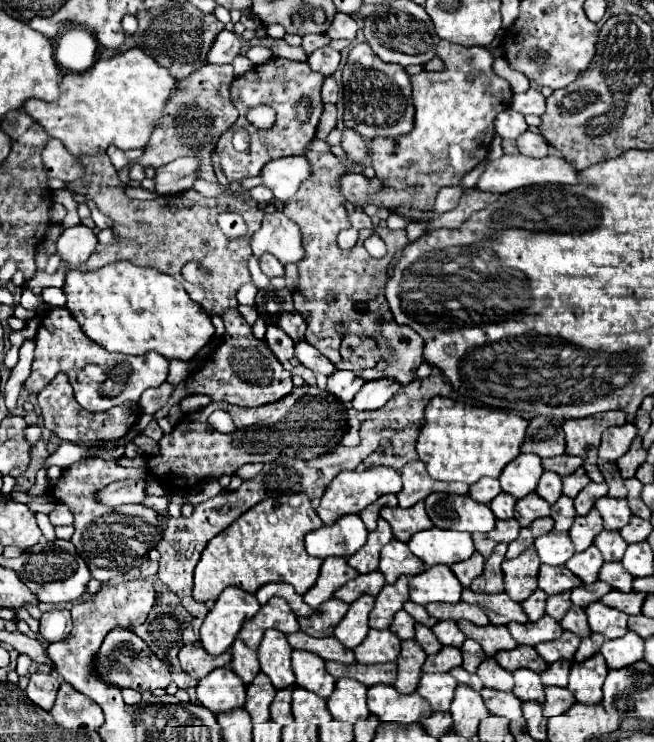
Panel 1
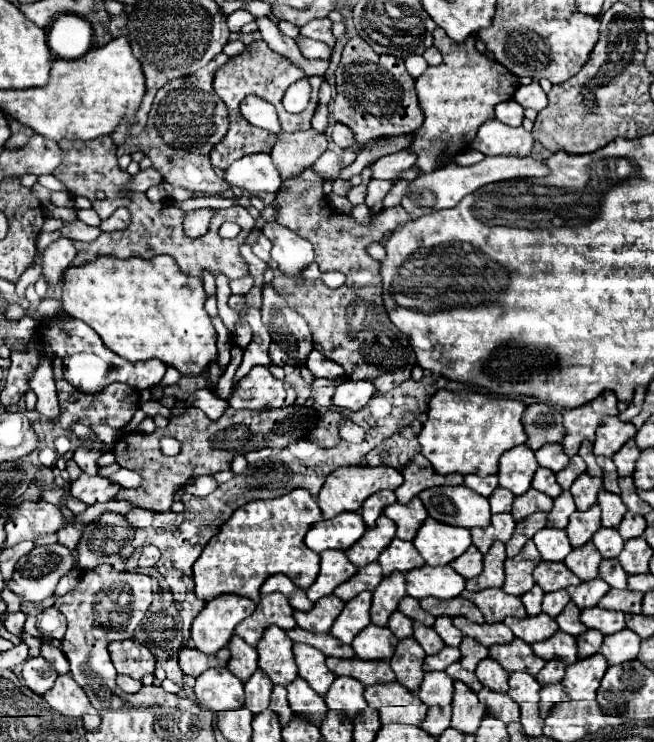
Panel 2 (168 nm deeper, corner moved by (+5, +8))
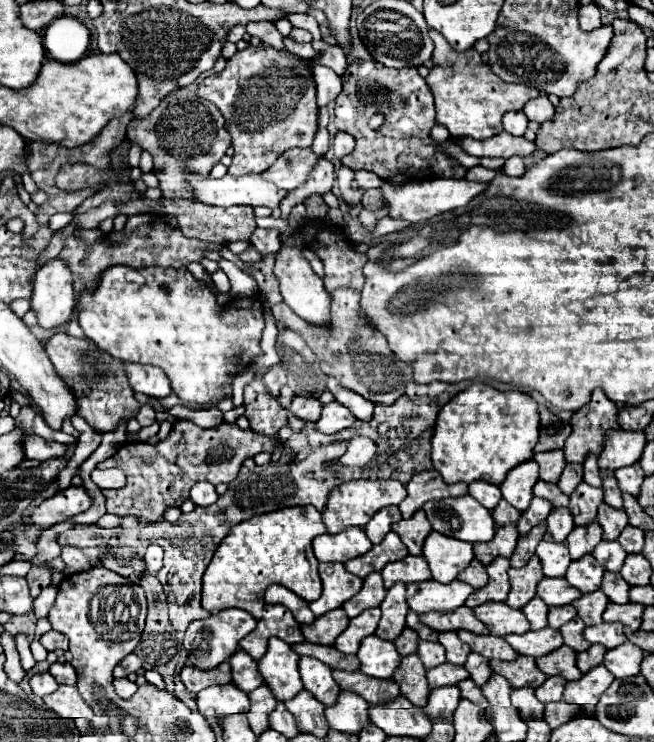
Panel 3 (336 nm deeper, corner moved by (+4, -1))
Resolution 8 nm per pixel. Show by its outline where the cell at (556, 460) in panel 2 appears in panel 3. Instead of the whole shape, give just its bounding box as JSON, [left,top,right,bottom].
[534,450,566,482]

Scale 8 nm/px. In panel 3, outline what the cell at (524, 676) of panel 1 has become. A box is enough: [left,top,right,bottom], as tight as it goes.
[510,688,544,718]

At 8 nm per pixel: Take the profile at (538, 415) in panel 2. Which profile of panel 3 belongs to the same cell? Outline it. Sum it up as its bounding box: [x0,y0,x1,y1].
[534,406,572,454]

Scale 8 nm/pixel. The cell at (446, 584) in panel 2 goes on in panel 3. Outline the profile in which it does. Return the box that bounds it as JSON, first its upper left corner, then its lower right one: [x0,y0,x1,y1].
[406,580,472,614]

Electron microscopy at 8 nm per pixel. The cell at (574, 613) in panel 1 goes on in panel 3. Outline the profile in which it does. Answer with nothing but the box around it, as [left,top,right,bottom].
[560,616,590,652]

